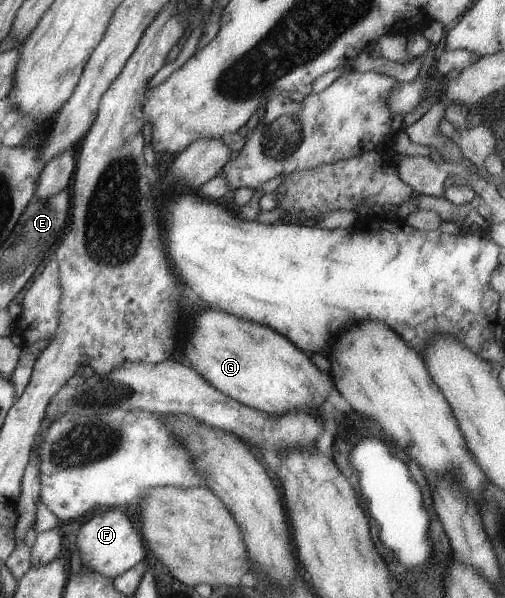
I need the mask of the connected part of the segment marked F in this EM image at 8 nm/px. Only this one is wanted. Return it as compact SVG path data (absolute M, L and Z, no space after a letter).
M111 508L91 517L81 525L79 533L74 538L82 567L87 567L93 573L105 575L108 579L122 575L147 557L147 548L138 522L130 509Z

